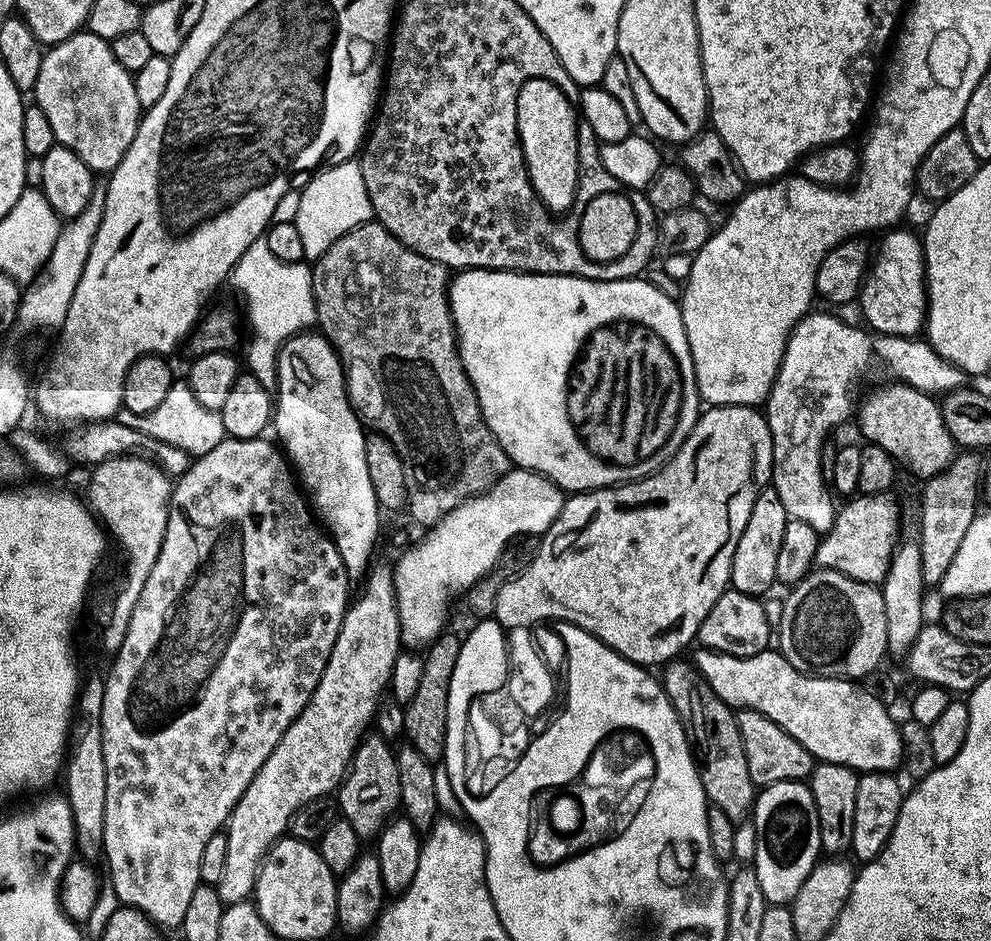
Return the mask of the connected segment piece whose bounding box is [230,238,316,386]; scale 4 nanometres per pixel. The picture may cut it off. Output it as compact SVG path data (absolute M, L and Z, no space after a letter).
M264 239L255 240L232 267L230 284L244 295L248 324L256 337L248 344L246 368L258 382L276 384L276 359L285 340L316 324L316 303L312 293L312 270L307 263L278 262Z

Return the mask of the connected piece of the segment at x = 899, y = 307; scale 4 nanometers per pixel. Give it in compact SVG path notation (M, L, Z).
M900 226L885 231L880 238L880 245L876 248L876 254L874 250L874 259L860 287L858 305L864 311L864 316L868 319L867 327L873 333L919 337L928 315L928 290L921 237Z

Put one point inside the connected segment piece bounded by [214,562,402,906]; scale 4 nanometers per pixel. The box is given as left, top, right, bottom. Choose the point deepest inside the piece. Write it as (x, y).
(311, 758)

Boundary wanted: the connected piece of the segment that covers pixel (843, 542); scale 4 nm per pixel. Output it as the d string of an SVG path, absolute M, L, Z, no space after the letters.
M860 494L849 499L845 503L849 504L837 511L830 530L821 535L816 564L821 568L838 570L858 582L883 585L890 570L892 555L896 553L898 541L901 539L900 508L891 500L892 498L888 494Z

